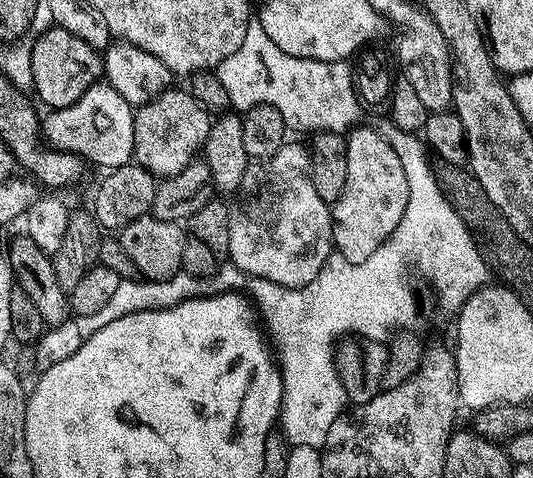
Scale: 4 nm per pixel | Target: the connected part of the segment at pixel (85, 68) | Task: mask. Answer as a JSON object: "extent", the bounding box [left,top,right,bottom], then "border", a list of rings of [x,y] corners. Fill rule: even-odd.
{"extent":[31,26,103,110],"border":[[[52,26],[32,41],[31,74],[32,91],[37,91],[36,99],[46,104],[46,109],[56,110],[71,106],[93,84],[103,76],[103,60],[98,49],[87,46],[83,38],[67,34],[67,30]]]}

